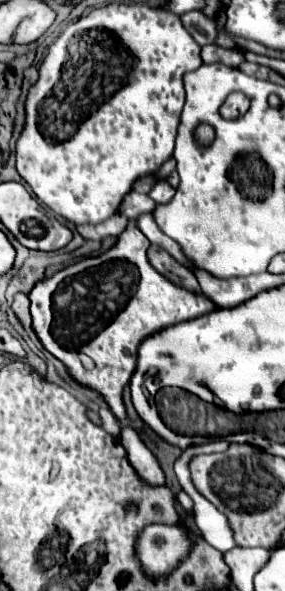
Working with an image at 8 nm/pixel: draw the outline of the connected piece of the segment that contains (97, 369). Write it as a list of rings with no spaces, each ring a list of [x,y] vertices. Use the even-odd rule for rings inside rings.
[[[134,220],[118,236],[116,244],[98,254],[86,256],[78,262],[62,268],[50,278],[40,280],[30,290],[32,302],[32,328],[42,346],[66,364],[70,374],[84,386],[98,390],[112,412],[122,420],[120,440],[128,452],[130,464],[150,484],[164,484],[164,472],[160,470],[154,454],[146,448],[140,436],[128,428],[122,388],[128,384],[134,368],[138,346],[150,334],[204,316],[216,308],[216,304],[204,296],[176,286],[164,278],[148,262],[146,250],[150,242]],[[80,352],[84,352],[96,366],[80,366]]]

